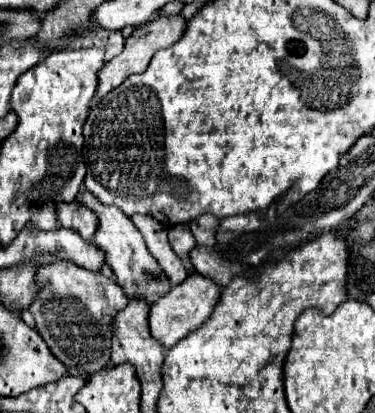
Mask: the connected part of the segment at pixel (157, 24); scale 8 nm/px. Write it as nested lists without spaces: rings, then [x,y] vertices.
[[[155,16],[149,24],[137,28],[127,40],[125,40],[125,48],[119,56],[115,56],[111,62],[107,62],[101,72],[99,72],[99,84],[97,84],[97,90],[95,90],[95,100],[99,102],[105,94],[109,94],[113,88],[117,88],[125,76],[131,76],[131,74],[141,74],[145,72],[145,68],[149,66],[149,60],[153,58],[153,54],[161,48],[169,48],[173,46],[181,34],[183,34],[183,28],[185,28],[185,20],[181,16]]]

